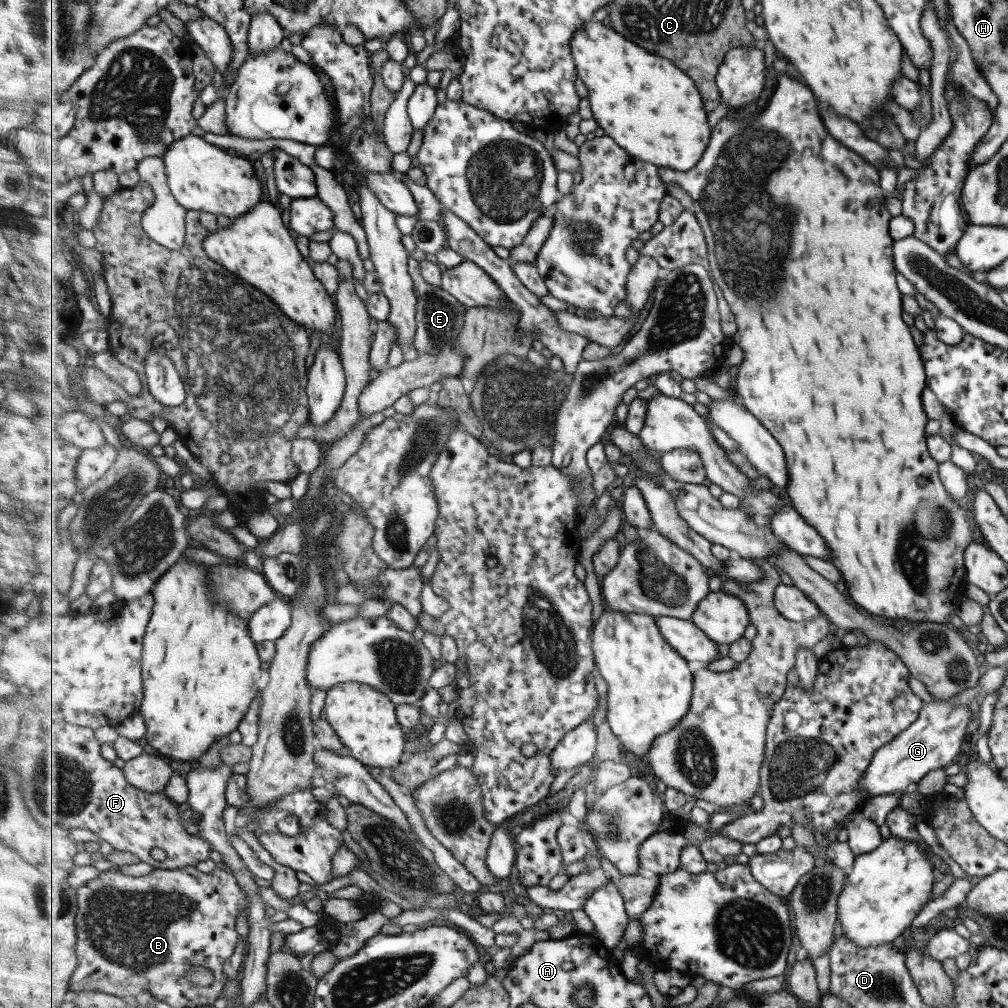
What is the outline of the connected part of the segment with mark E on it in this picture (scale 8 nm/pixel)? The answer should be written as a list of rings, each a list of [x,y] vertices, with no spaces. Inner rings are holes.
[[[410,258],[408,272],[414,281],[416,294],[418,295],[417,331],[415,331],[415,337],[413,337],[415,349],[423,355],[438,355],[453,349],[457,338],[461,336],[469,309],[447,290],[427,282],[421,273],[420,262],[417,262],[417,260]]]

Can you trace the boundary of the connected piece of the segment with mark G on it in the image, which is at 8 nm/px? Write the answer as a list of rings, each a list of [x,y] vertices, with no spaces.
[[[949,701],[922,702],[916,720],[909,724],[894,740],[883,744],[873,754],[864,779],[856,790],[866,792],[865,799],[883,794],[903,792],[909,785],[915,785],[929,771],[945,769],[959,753],[965,728],[970,722],[969,705],[953,704]]]

